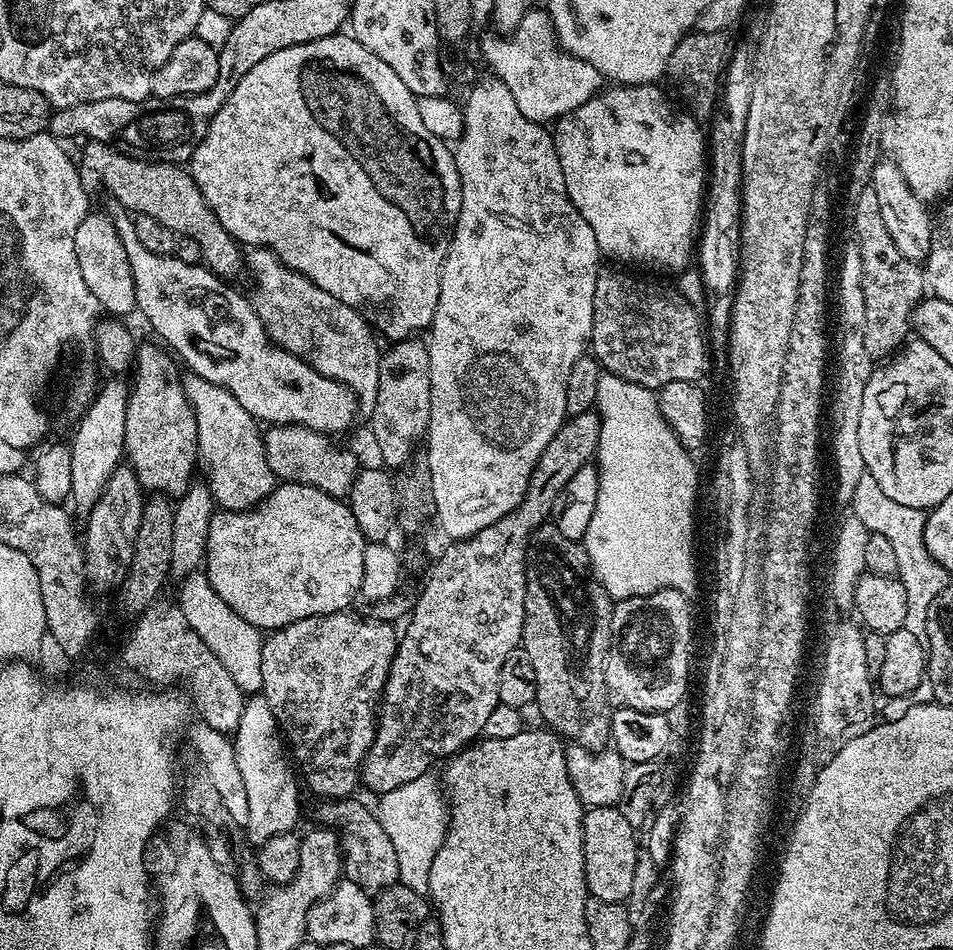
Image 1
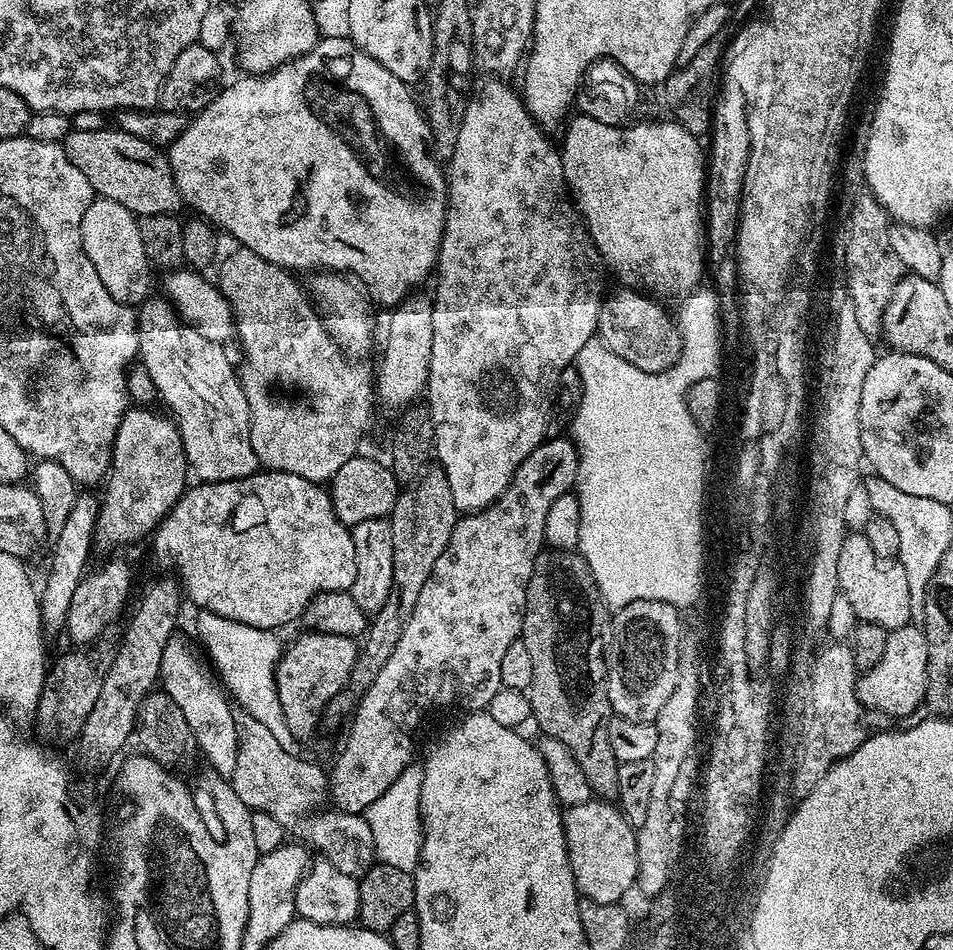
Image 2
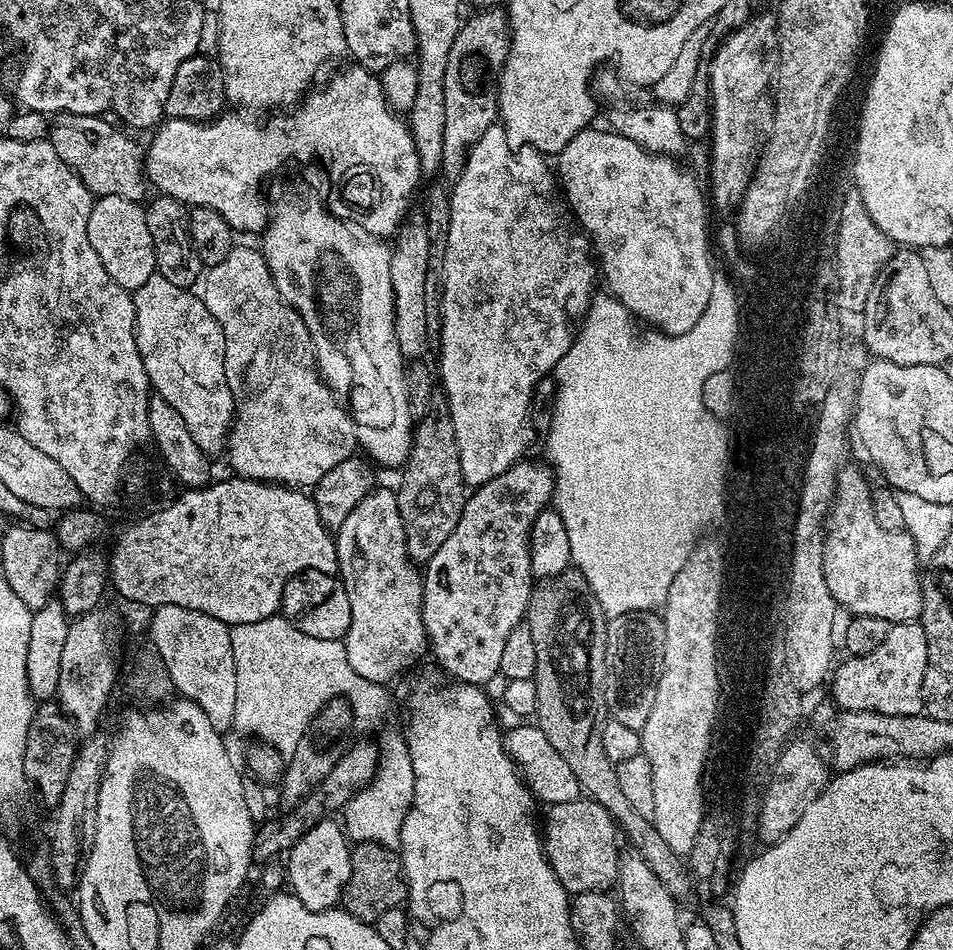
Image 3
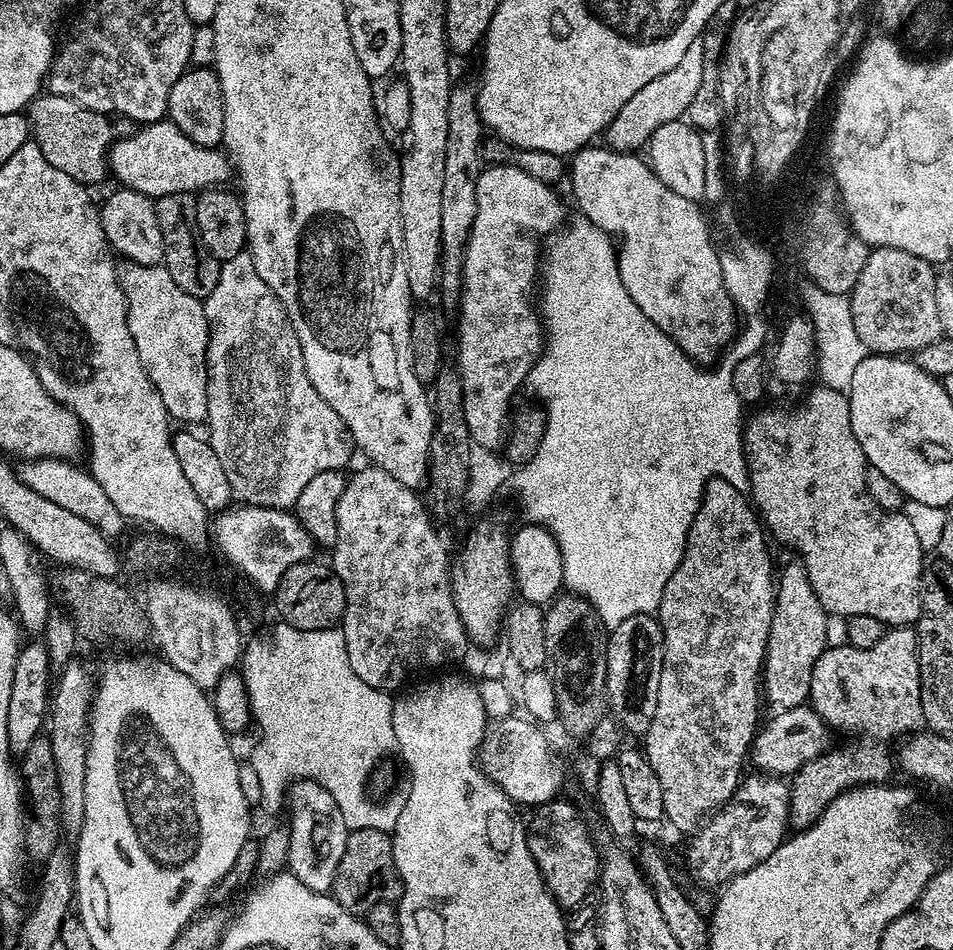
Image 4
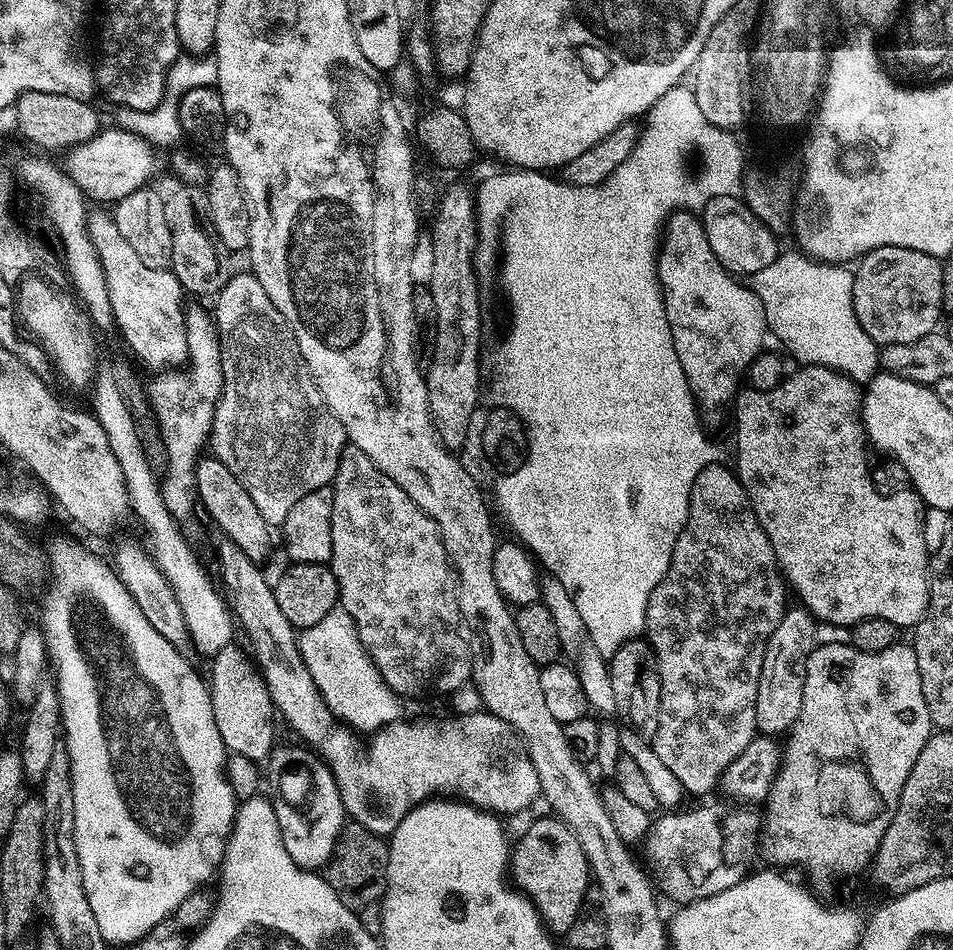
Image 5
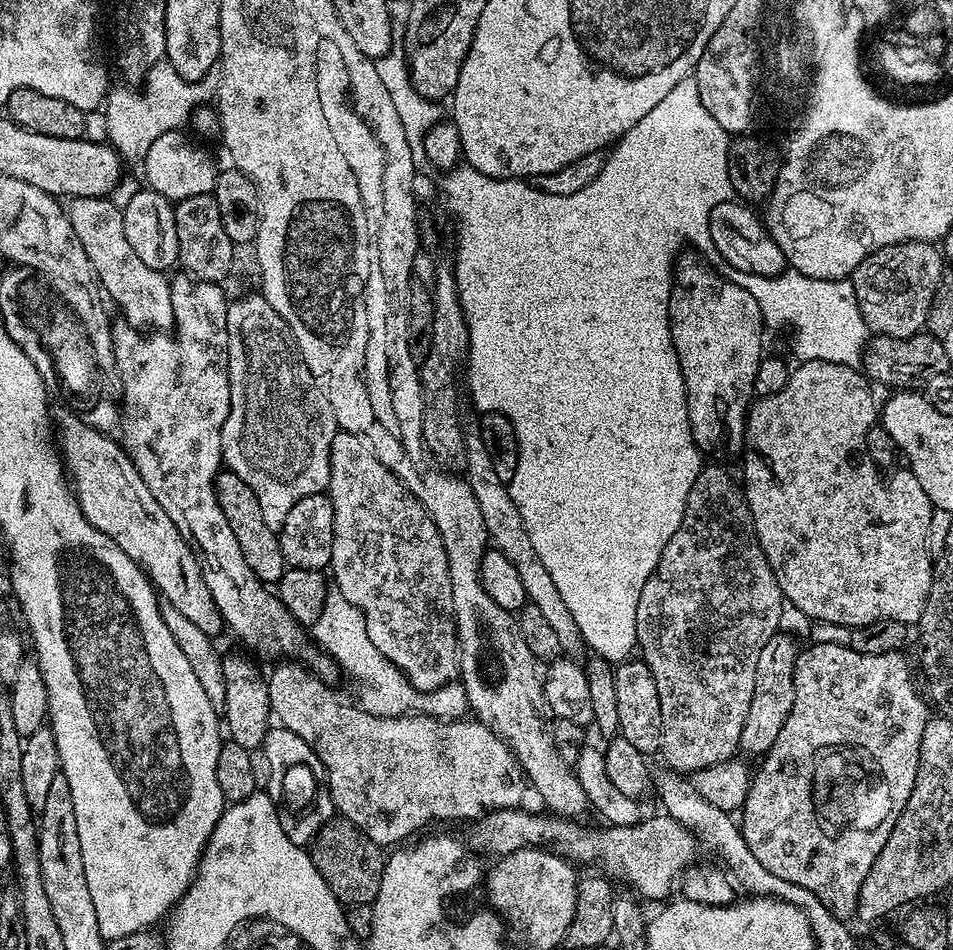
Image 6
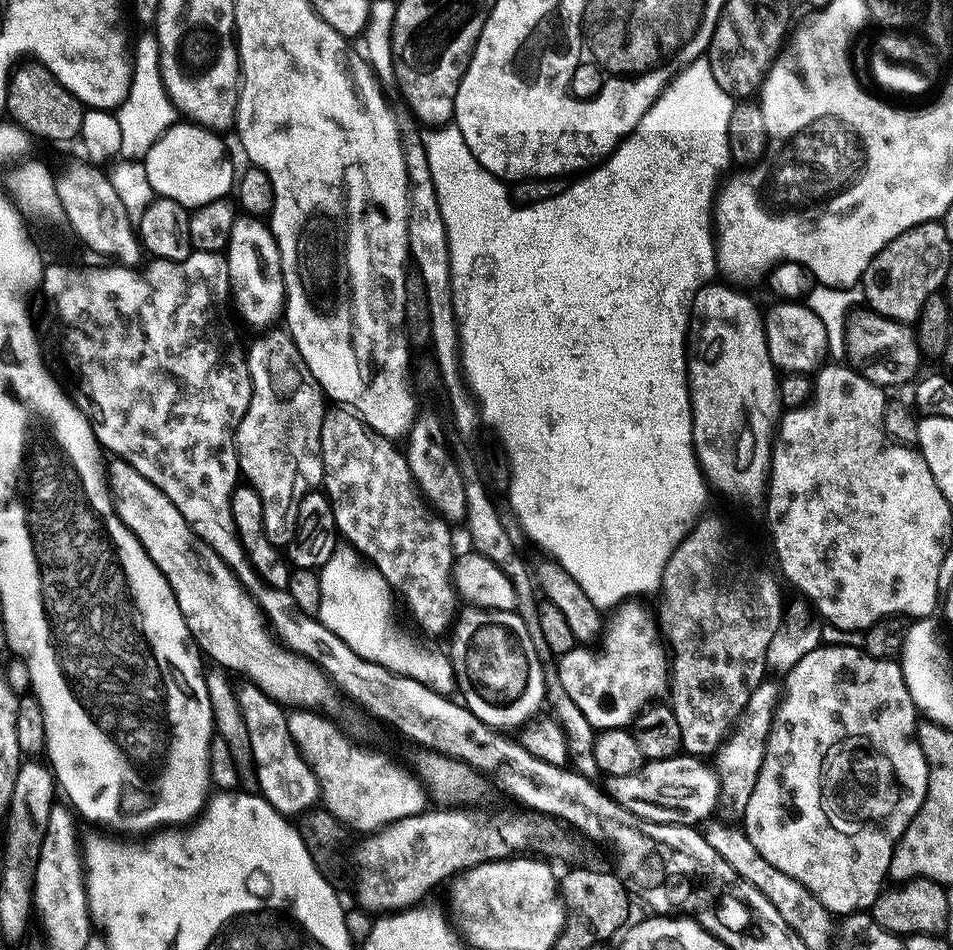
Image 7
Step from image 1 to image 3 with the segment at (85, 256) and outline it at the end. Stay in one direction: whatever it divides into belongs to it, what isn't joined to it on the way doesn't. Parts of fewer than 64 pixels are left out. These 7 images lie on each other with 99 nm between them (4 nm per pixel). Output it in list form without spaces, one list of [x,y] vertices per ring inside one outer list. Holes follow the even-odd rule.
[[[102,196],[93,203],[90,210],[90,218],[86,222],[86,234],[90,238],[90,246],[102,258],[102,266],[106,266],[106,274],[129,290],[142,286],[152,276],[157,275],[156,255],[154,254],[154,238],[150,238],[150,226],[146,226],[145,205],[130,198],[118,198],[117,196]]]

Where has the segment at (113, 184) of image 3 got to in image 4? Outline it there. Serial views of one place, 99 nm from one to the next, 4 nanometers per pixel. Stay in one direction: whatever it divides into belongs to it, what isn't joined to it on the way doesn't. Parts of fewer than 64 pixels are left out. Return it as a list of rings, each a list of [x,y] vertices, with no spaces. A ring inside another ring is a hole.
[[[41,94],[27,105],[26,115],[31,139],[42,150],[50,166],[70,174],[79,184],[93,186],[109,175],[108,150],[114,143],[112,124],[103,112],[95,112],[70,98]]]

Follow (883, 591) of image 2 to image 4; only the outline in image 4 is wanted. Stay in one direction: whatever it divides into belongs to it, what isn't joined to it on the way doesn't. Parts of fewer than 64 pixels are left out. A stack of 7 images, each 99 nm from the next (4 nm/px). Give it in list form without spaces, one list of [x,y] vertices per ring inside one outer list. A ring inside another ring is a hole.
[[[817,386],[817,387],[818,387],[818,388],[812,388],[812,389],[810,389],[810,390],[809,390],[809,392],[808,392],[808,393],[806,393],[806,394],[805,394],[805,396],[804,396],[804,401],[802,401],[802,402],[801,402],[801,404],[796,404],[796,405],[794,405],[794,406],[793,406],[793,408],[764,408],[764,407],[761,407],[761,408],[760,408],[760,409],[759,409],[759,410],[756,410],[756,411],[760,411],[760,410],[761,410],[761,412],[756,412],[756,413],[754,413],[754,414],[753,414],[753,416],[752,416],[752,417],[750,417],[750,418],[749,418],[749,420],[748,420],[748,417],[747,417],[747,420],[746,420],[746,423],[745,423],[745,424],[744,424],[744,425],[743,425],[743,428],[742,428],[742,431],[743,431],[743,434],[744,434],[744,461],[745,461],[745,462],[747,462],[747,464],[748,464],[748,477],[749,477],[749,478],[751,478],[751,480],[752,480],[752,481],[753,481],[753,484],[755,484],[755,497],[754,497],[754,502],[755,502],[755,504],[756,504],[756,505],[755,505],[755,509],[756,509],[756,511],[757,511],[757,513],[758,513],[758,515],[759,515],[759,517],[760,517],[760,519],[761,519],[761,521],[762,521],[762,524],[763,524],[763,527],[764,527],[764,528],[765,528],[765,529],[767,529],[767,531],[768,531],[768,532],[769,532],[769,533],[770,533],[770,536],[771,536],[771,539],[772,539],[772,540],[773,540],[773,541],[775,541],[775,540],[774,540],[774,539],[776,539],[776,540],[781,540],[781,542],[782,542],[782,543],[784,543],[784,544],[789,544],[789,546],[790,546],[790,547],[792,547],[792,548],[793,548],[793,550],[794,550],[794,551],[796,551],[796,552],[797,552],[797,554],[798,554],[798,555],[800,555],[800,556],[797,556],[797,557],[798,557],[798,560],[799,560],[799,563],[801,563],[801,564],[804,564],[804,565],[805,565],[805,566],[806,566],[806,574],[807,574],[807,575],[808,575],[808,577],[809,577],[809,578],[810,578],[810,586],[814,586],[814,594],[818,594],[818,602],[822,602],[822,606],[823,606],[823,607],[824,607],[824,610],[825,610],[825,612],[827,612],[827,613],[829,613],[829,614],[831,614],[831,615],[834,615],[834,616],[843,616],[843,617],[845,617],[845,618],[847,618],[847,617],[849,617],[849,616],[857,616],[857,615],[858,615],[858,614],[870,614],[870,618],[878,618],[878,619],[879,619],[879,620],[881,620],[881,621],[882,621],[882,622],[883,622],[883,624],[884,624],[884,625],[886,625],[886,626],[912,626],[912,625],[915,625],[915,623],[916,623],[916,621],[917,621],[917,620],[919,620],[919,619],[920,619],[920,594],[921,594],[921,591],[922,591],[922,573],[923,573],[923,570],[924,570],[924,562],[925,562],[925,559],[926,559],[926,551],[925,551],[925,550],[924,550],[924,548],[923,548],[923,546],[922,546],[922,545],[920,545],[920,544],[919,544],[919,542],[918,542],[918,536],[917,536],[917,534],[914,534],[914,529],[913,529],[913,527],[912,527],[912,526],[910,526],[910,519],[908,519],[908,518],[907,518],[907,516],[905,516],[905,515],[904,515],[904,513],[903,513],[903,511],[898,511],[898,512],[887,512],[887,511],[886,511],[886,510],[882,510],[882,509],[881,509],[881,508],[879,508],[879,507],[878,507],[878,506],[877,506],[877,505],[876,505],[876,503],[875,503],[875,502],[874,502],[874,501],[873,501],[873,500],[872,500],[872,499],[871,499],[871,498],[870,498],[870,494],[869,494],[869,493],[868,493],[868,491],[866,491],[866,489],[865,489],[865,488],[864,488],[864,470],[865,470],[865,467],[866,467],[866,461],[865,461],[865,458],[864,458],[864,455],[863,455],[863,454],[862,454],[862,446],[858,446],[858,438],[854,438],[854,430],[853,430],[853,429],[852,429],[852,427],[851,427],[851,426],[850,426],[850,402],[849,402],[849,401],[848,401],[848,397],[847,397],[847,395],[845,395],[845,393],[843,393],[843,392],[839,392],[839,391],[838,391],[838,390],[834,390],[834,389],[830,389],[830,388],[828,388],[828,387],[825,387],[825,386]]]

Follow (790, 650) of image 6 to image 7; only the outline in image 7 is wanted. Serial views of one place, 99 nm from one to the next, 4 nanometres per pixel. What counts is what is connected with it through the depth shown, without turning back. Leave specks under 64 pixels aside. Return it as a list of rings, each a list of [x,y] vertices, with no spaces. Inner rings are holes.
[[[765,678],[750,694],[750,702],[746,702],[744,713],[736,721],[728,739],[720,746],[714,756],[716,775],[720,778],[720,795],[723,807],[728,807],[736,814],[743,814],[746,802],[750,802],[750,794],[754,794],[754,782],[758,782],[758,770],[762,770],[762,758],[766,754],[766,742],[770,728],[774,722],[776,707],[780,704],[782,688]]]

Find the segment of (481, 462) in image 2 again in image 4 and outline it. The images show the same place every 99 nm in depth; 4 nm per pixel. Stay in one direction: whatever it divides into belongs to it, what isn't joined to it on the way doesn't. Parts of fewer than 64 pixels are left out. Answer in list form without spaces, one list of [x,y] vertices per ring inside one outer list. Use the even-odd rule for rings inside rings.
[[[512,164],[485,167],[476,178],[474,226],[464,248],[464,286],[460,290],[460,329],[456,332],[456,362],[465,406],[466,424],[473,445],[499,449],[506,439],[516,391],[528,378],[528,372],[544,351],[544,326],[534,297],[538,292],[538,269],[542,263],[541,245],[536,236],[547,238],[565,223],[564,204],[548,184]]]

